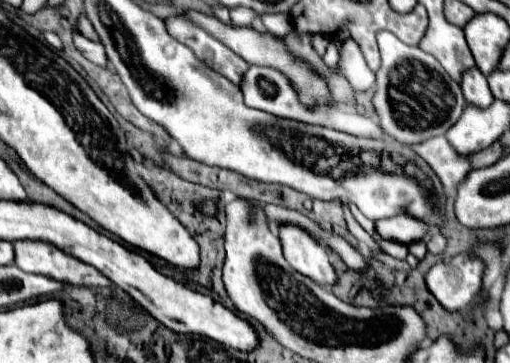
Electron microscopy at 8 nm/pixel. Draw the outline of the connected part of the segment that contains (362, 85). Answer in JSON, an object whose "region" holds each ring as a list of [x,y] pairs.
{"region":[[[349,38],[341,46],[341,60],[337,66],[329,68],[331,72],[337,72],[349,80],[355,92],[365,92],[375,86],[375,74],[369,70],[359,46]]]}

